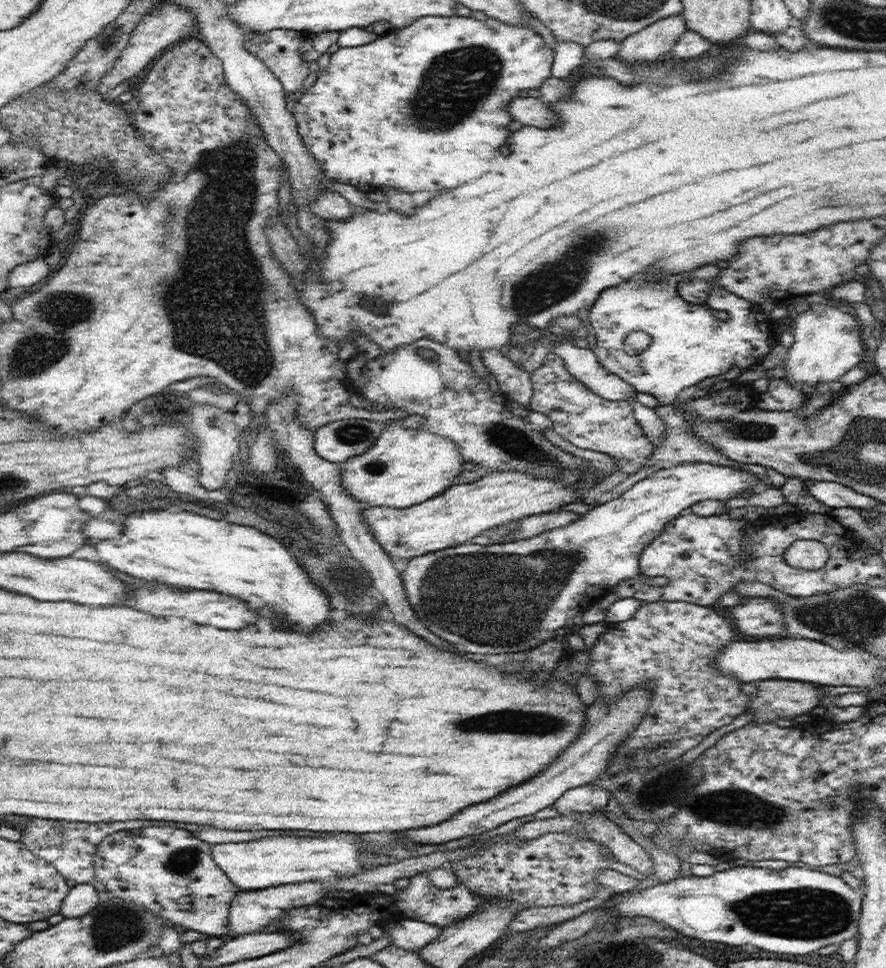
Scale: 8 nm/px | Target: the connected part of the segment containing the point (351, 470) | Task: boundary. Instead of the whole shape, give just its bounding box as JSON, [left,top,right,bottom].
[341,421,462,508]

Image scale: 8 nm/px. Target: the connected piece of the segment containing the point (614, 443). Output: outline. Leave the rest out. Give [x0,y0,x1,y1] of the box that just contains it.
[529,352,656,474]

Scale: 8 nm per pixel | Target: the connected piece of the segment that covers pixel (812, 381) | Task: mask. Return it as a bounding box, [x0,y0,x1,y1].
[785,303,864,387]

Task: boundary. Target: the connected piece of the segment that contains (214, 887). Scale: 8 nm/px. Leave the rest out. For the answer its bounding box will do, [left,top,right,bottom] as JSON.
[93,826,241,941]

